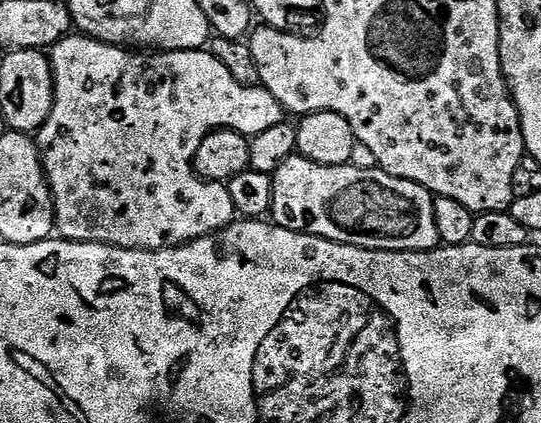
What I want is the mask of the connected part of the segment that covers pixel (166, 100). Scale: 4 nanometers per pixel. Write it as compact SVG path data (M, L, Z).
M68 35L59 41L50 50L51 70L55 73L55 87L57 96L55 98L55 106L49 115L49 119L39 129L37 134L37 144L39 146L39 156L43 159L43 169L47 172L47 182L51 184L51 194L55 200L55 227L58 236L65 241L92 241L93 243L102 243L103 245L116 245L122 249L176 249L178 245L188 245L190 241L196 241L202 237L207 237L210 233L219 233L222 229L236 220L235 204L233 203L233 195L230 188L226 184L217 181L204 181L203 178L196 175L193 171L195 156L197 155L197 147L201 147L201 139L205 139L205 135L209 135L215 129L232 129L244 135L254 135L261 131L269 131L269 127L277 127L284 124L285 110L281 102L272 95L268 89L264 89L259 85L242 85L237 83L237 79L233 79L233 75L229 75L229 67L225 67L225 63L221 63L213 54L203 49L176 49L174 51L128 51L126 48L118 45L107 45L104 41L99 41L95 37L86 35Z

